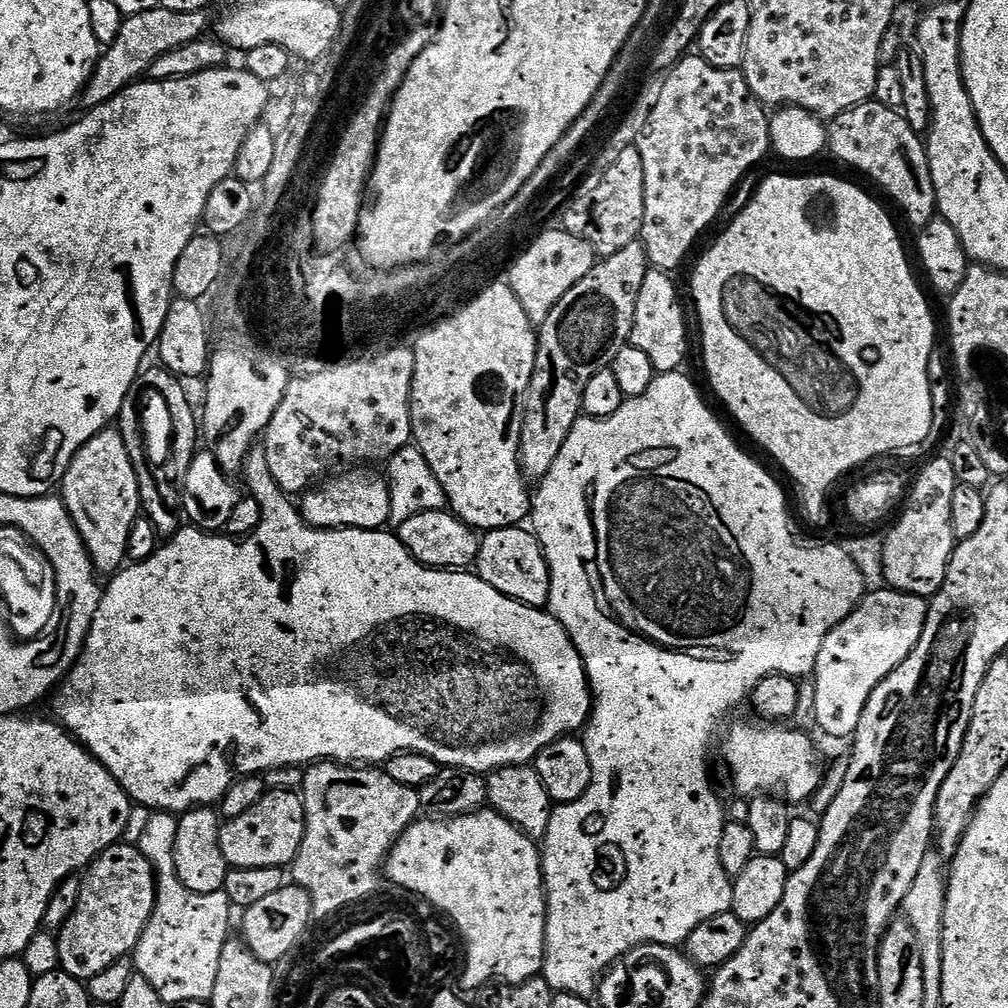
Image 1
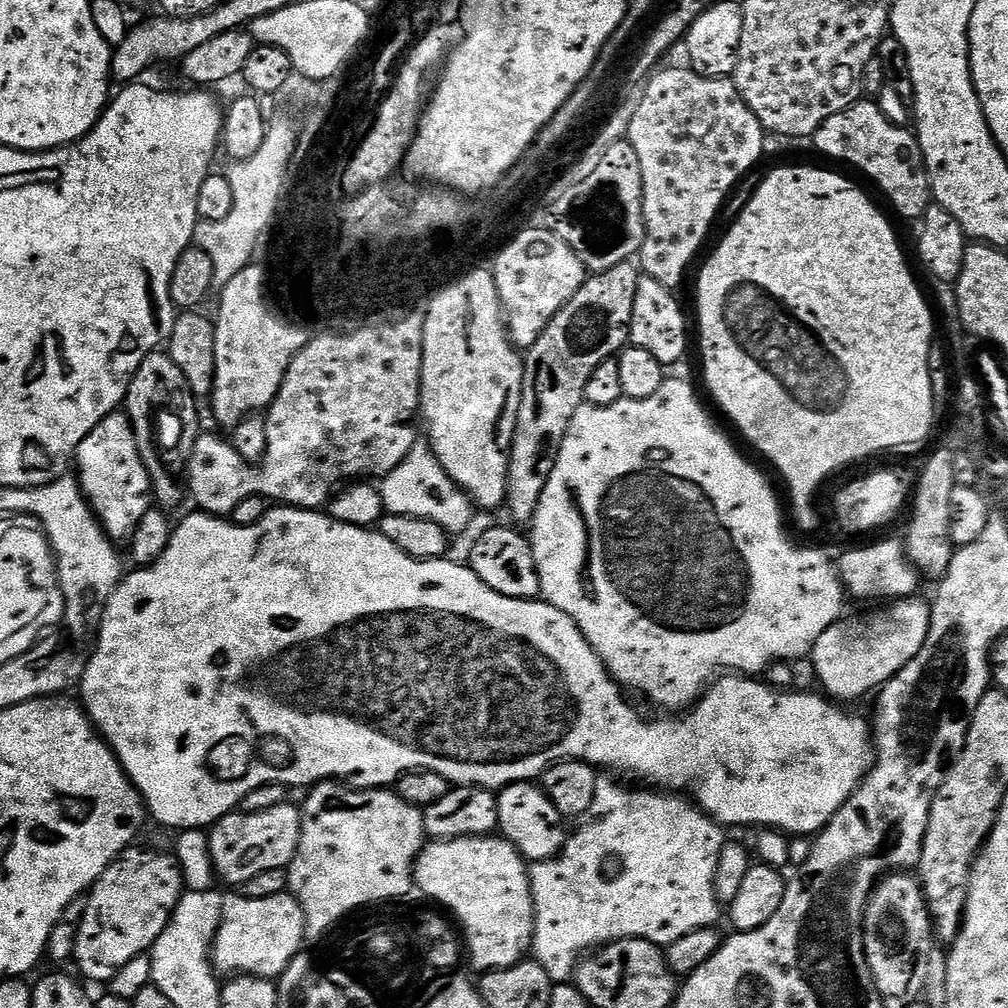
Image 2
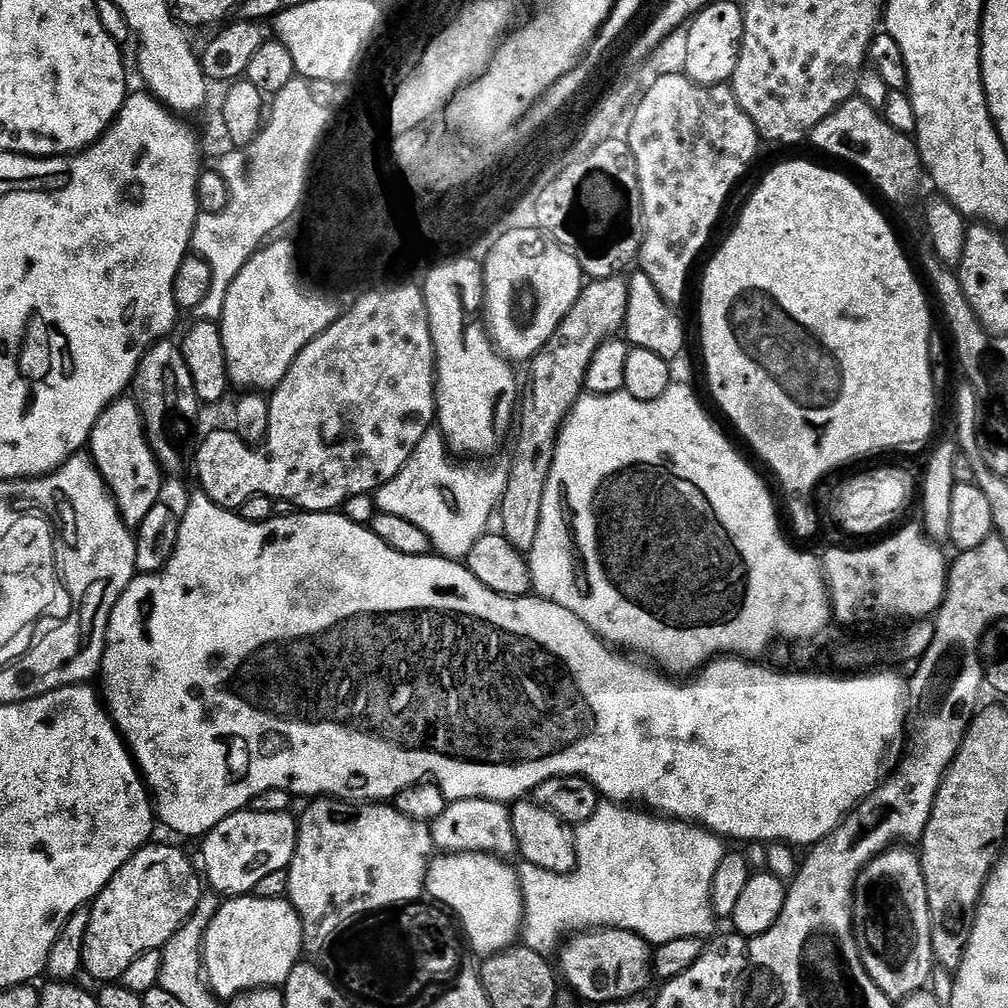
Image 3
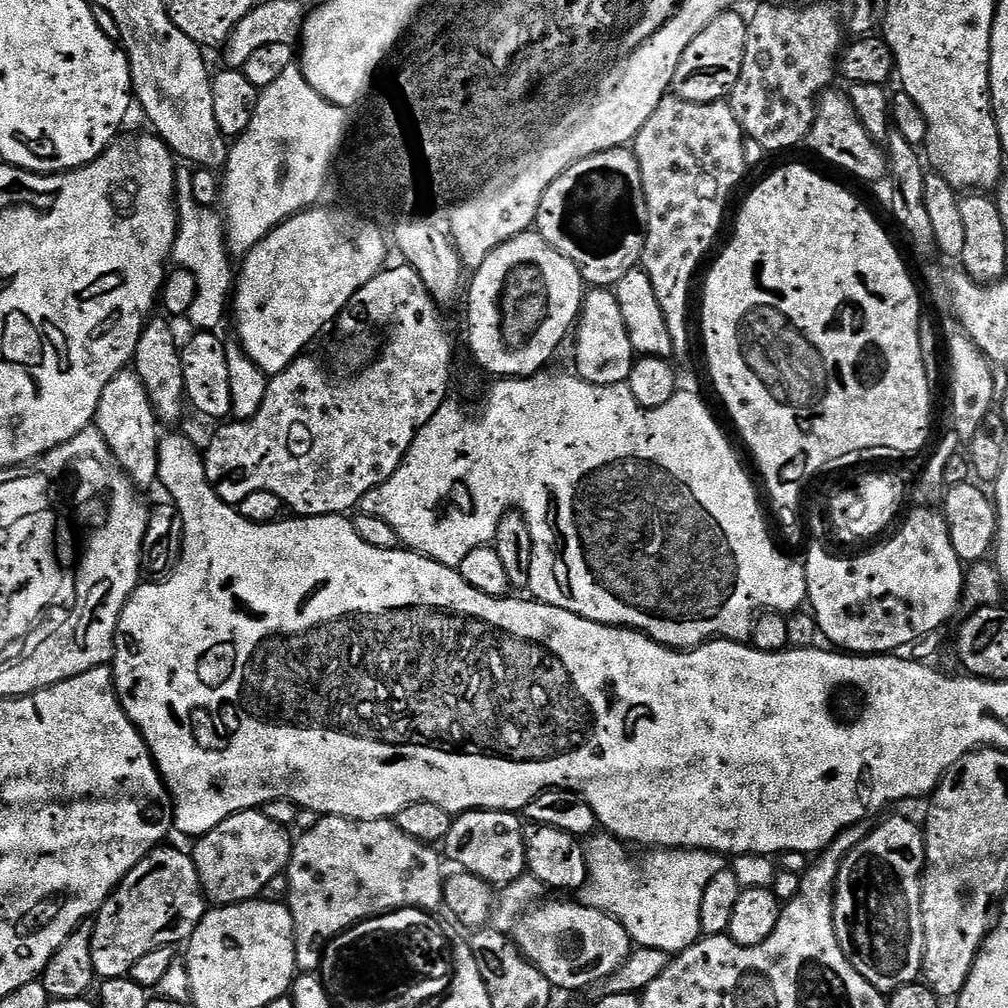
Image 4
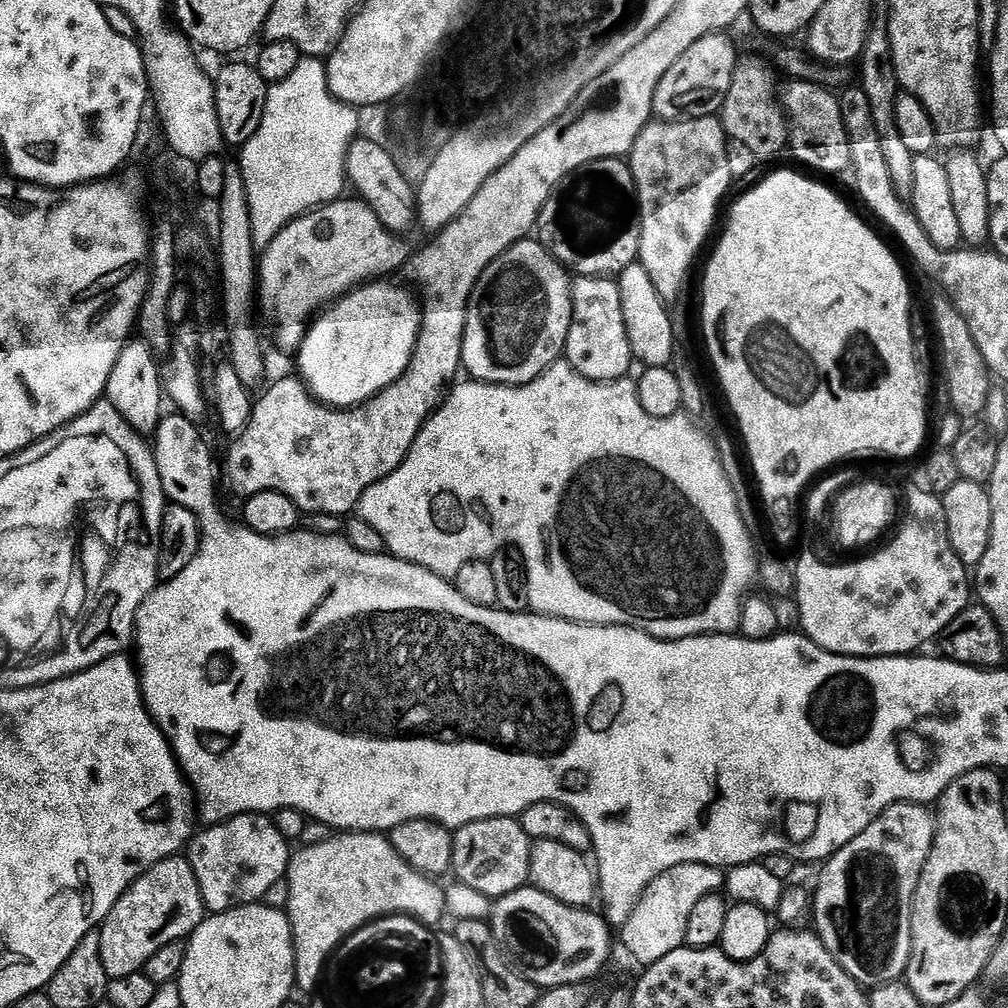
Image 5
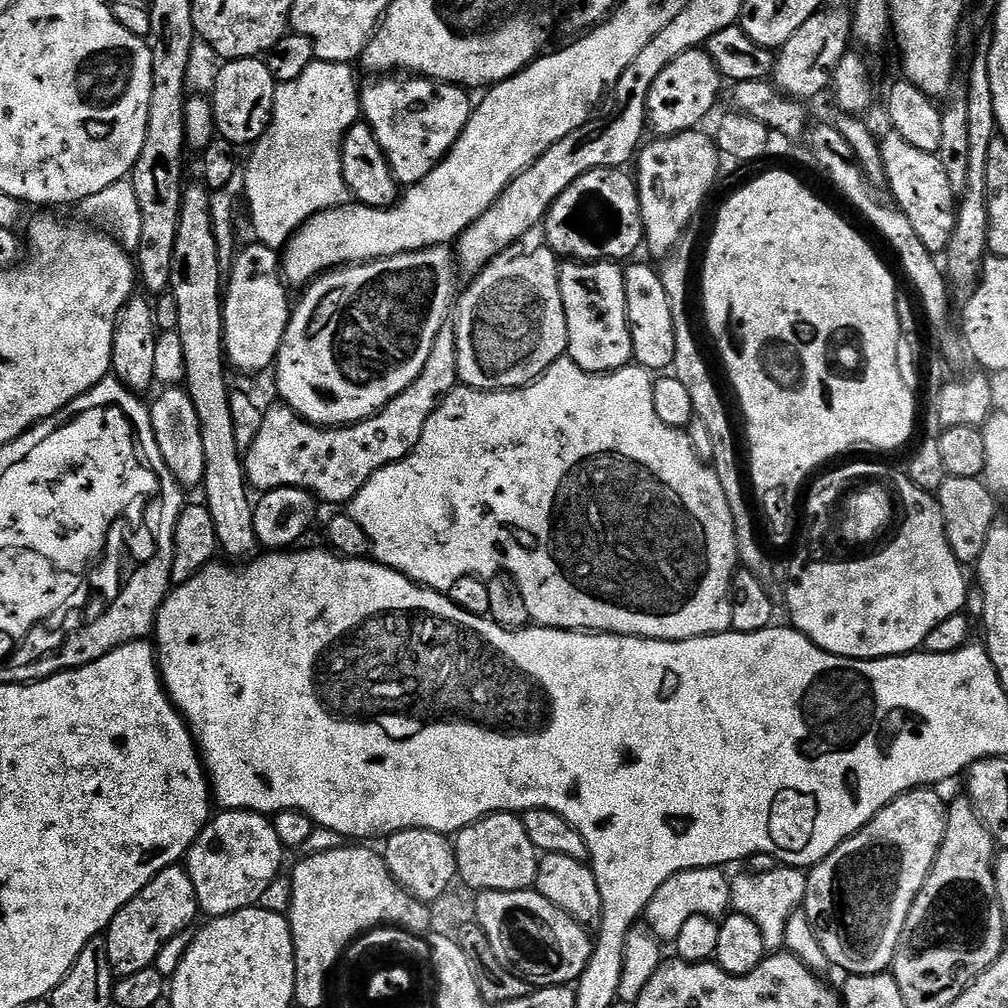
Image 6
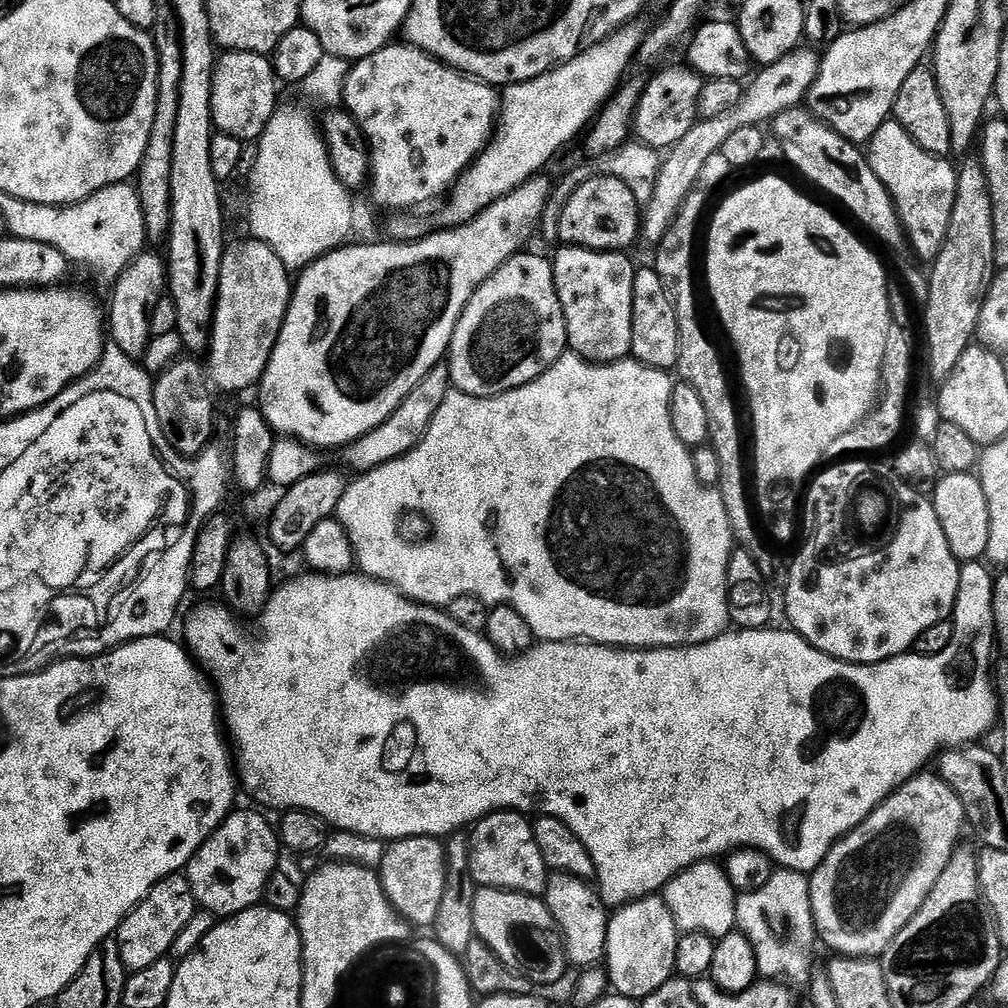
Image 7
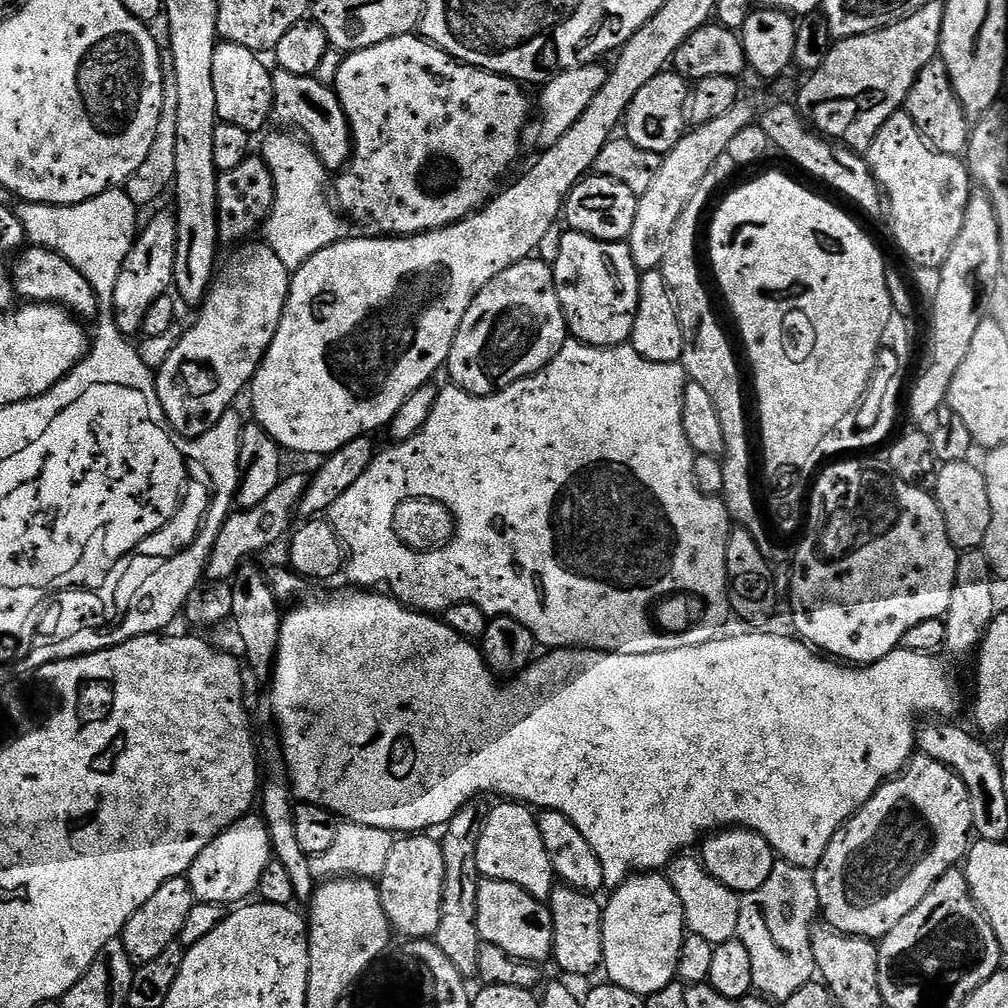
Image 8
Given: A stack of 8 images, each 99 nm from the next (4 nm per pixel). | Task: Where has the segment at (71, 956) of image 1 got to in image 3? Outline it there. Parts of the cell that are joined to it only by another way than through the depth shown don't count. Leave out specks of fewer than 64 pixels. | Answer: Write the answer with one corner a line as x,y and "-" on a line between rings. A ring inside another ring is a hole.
149,842
135,852
110,878
90,907
90,926
82,946
83,971
99,982
116,982
138,954
163,949
174,934
192,917
202,895
202,876
180,848

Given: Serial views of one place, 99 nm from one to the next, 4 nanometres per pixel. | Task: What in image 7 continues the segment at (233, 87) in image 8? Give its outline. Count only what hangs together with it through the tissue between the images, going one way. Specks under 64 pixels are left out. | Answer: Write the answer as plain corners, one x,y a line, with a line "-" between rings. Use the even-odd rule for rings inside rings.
225,51
217,59
216,71
212,74
212,123
215,131
225,132
245,142
259,141
278,107
276,87
278,87
276,71
272,69
271,59
267,55
258,52

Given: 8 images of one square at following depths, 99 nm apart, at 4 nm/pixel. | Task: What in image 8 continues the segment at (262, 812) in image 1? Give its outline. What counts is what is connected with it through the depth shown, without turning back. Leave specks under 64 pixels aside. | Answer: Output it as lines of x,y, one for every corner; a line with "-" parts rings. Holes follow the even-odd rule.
249,814
222,830
222,834
218,834
218,838
214,838
214,842
210,842
210,846
206,846
198,858
194,858
186,879
192,887
193,897
199,903
240,906
256,896
258,882
262,882
262,870
266,870
273,859
268,828
259,815

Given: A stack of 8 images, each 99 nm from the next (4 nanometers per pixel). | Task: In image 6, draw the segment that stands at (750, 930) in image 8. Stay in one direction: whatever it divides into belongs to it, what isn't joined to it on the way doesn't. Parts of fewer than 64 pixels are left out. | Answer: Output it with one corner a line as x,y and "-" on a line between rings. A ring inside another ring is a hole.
777,866
769,872
745,870
741,876
733,875
731,911
738,916
750,918
758,930
762,930
762,942
769,953
775,954
784,948
786,922
790,914
801,911
806,890
808,889
808,872
803,868

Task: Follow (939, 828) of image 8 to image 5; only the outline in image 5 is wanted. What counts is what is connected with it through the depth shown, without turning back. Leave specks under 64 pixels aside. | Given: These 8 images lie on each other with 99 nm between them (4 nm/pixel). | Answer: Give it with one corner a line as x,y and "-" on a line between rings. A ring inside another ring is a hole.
895,804
886,809
874,822
870,822
870,826
866,826
866,830
862,830
862,834
858,834
858,838
854,838
846,846
842,846
842,850
838,850
833,856
828,857
826,863
821,867
825,868
820,872
820,881
814,884
814,920
816,916
814,930
826,946
826,950
830,950
830,954
836,959
838,966
842,966
842,970
846,970
846,974
853,976
861,986
895,984
907,973
912,954
912,903
920,875
926,866
928,851
931,850
932,843
935,841
936,817
931,807
922,804

